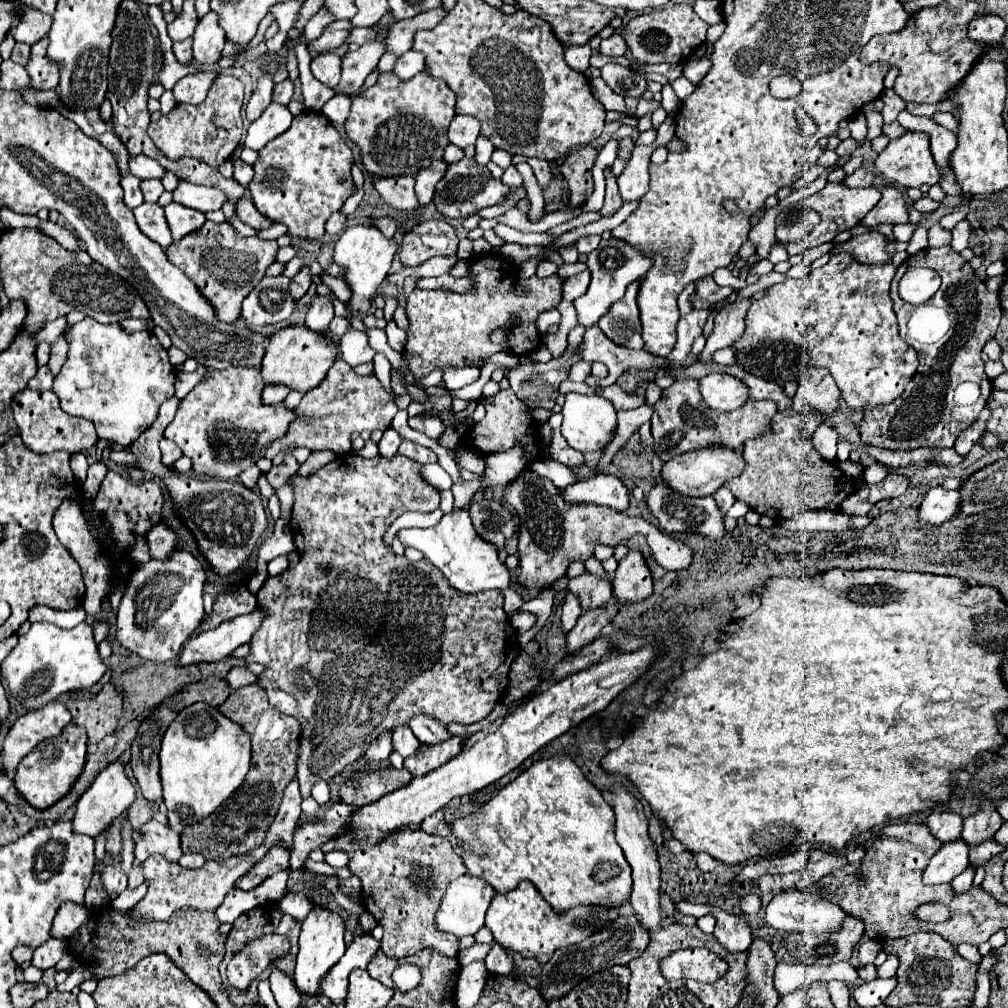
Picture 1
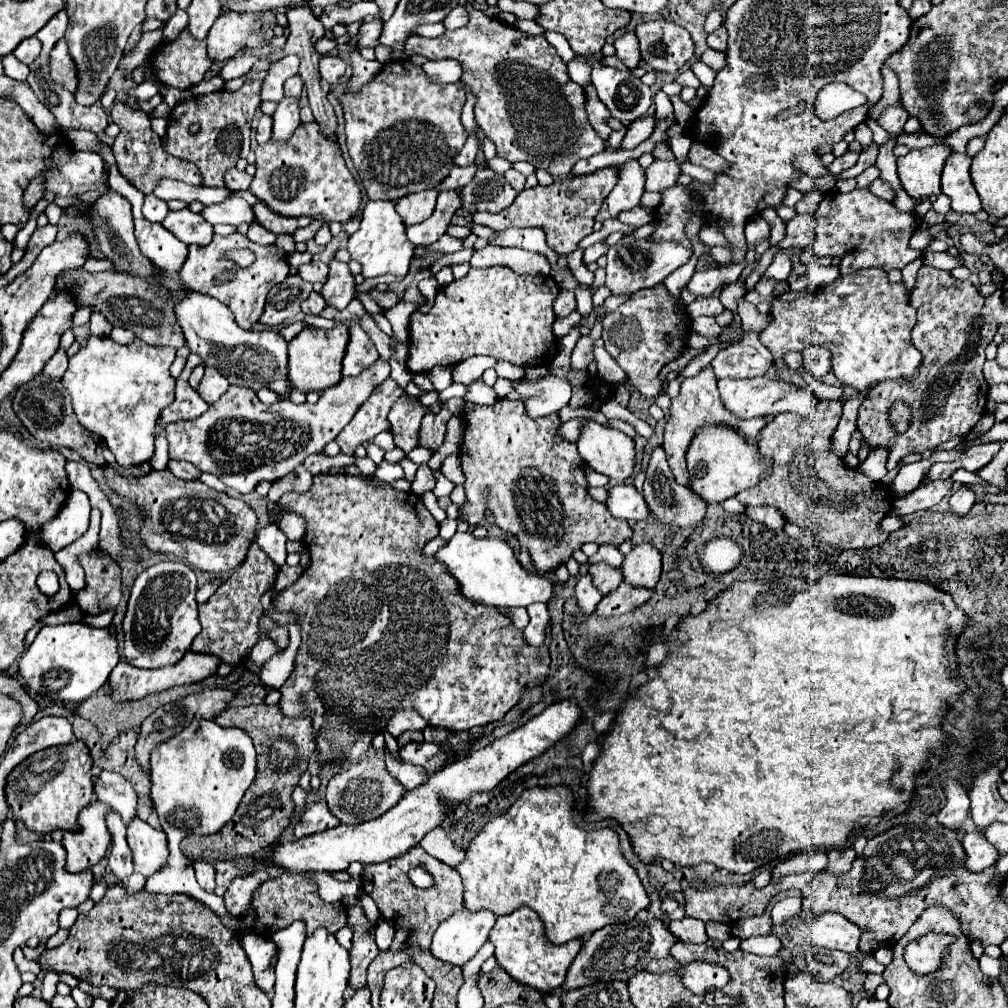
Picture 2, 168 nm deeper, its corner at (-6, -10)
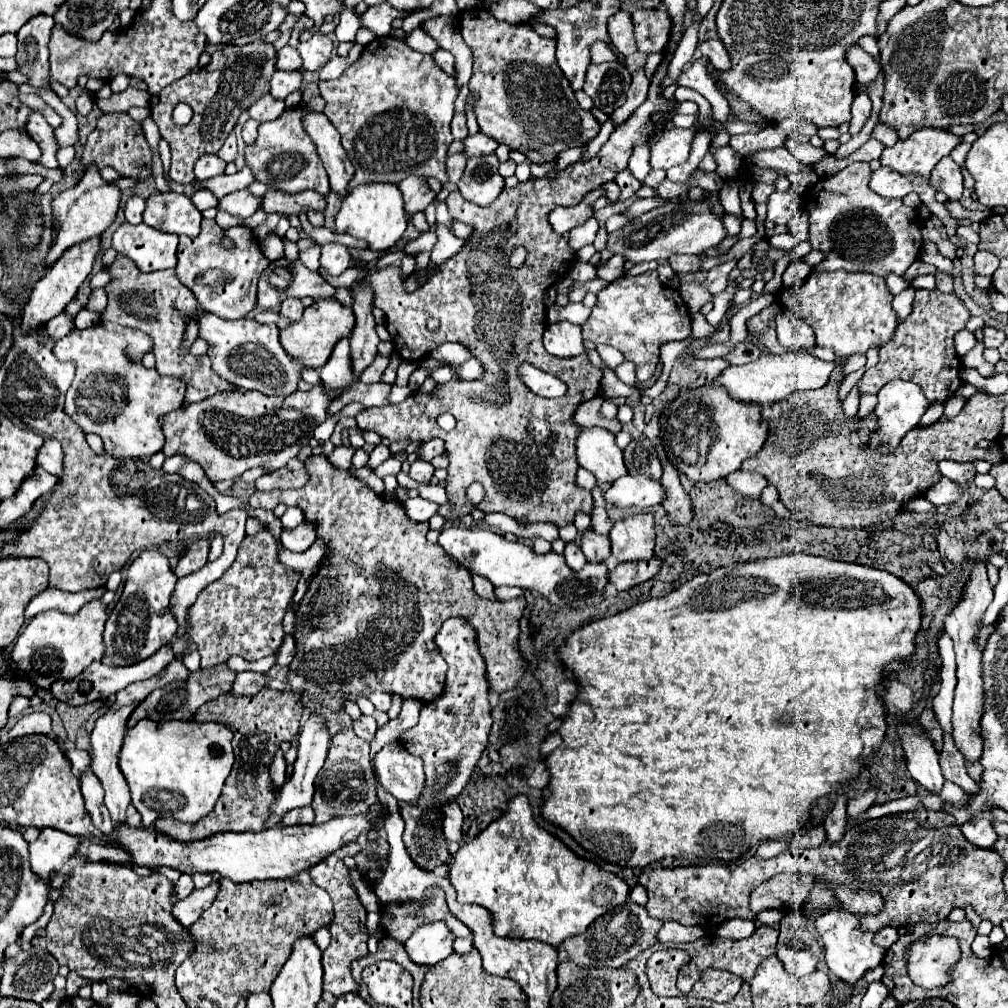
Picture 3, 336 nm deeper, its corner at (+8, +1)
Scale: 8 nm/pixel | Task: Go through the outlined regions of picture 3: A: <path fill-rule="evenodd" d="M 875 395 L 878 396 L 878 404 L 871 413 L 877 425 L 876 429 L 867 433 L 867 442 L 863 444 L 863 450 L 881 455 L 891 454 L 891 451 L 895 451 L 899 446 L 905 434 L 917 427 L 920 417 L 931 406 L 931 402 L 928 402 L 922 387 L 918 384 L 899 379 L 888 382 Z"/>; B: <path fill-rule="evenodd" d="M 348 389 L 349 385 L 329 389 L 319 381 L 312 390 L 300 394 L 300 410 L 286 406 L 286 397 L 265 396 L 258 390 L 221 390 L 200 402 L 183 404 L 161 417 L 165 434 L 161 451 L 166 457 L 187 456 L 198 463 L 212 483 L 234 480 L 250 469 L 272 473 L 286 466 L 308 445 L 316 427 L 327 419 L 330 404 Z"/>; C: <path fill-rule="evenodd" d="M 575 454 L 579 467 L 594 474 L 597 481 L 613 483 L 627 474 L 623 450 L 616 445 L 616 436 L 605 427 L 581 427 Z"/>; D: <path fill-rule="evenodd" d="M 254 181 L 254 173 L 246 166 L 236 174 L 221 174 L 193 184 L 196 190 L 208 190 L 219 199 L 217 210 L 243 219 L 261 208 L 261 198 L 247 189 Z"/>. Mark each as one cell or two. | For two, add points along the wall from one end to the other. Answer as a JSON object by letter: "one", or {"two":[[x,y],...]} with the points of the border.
{"A":"one","B":"one","C":"one","D":{"two":[[246,189],[238,189],[226,193],[219,199]]}}

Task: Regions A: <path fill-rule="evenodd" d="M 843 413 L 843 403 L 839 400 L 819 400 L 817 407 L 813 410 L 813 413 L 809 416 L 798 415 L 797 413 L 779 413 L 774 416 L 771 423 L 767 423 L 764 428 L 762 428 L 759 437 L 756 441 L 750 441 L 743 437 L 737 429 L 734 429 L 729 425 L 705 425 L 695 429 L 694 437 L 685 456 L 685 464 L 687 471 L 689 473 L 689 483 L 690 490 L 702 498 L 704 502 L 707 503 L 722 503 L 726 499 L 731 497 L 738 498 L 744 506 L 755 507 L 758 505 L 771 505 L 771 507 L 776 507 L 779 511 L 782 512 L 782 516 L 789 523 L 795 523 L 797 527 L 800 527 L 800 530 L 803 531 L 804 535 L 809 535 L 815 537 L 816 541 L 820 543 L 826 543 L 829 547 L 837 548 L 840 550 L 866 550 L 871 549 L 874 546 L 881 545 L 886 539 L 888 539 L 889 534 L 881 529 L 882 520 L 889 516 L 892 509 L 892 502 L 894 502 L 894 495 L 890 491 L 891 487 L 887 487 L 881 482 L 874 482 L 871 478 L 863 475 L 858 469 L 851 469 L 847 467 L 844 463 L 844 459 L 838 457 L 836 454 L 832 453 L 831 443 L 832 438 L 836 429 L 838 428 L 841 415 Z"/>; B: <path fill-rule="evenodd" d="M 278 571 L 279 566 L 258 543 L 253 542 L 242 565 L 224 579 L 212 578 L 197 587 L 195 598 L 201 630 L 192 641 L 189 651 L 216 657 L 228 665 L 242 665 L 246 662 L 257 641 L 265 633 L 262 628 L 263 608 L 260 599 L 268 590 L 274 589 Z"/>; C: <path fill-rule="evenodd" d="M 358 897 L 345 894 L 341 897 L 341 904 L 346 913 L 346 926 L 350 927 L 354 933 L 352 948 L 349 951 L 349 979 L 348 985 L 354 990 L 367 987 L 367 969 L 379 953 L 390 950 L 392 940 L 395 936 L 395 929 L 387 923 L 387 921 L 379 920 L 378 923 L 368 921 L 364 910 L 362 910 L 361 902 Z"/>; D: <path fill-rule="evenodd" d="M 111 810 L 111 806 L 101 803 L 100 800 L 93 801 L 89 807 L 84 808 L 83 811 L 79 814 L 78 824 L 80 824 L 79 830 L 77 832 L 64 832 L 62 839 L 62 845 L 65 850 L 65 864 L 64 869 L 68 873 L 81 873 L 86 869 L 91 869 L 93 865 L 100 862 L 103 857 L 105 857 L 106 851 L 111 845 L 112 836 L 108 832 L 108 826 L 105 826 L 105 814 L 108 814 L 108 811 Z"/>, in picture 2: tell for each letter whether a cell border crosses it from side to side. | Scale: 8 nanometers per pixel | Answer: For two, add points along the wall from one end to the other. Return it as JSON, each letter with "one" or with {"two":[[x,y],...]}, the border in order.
{"A":{"two":[[756,441],[759,453],[769,464],[769,470],[754,485],[743,488],[735,496]]},"B":{"two":[[223,579],[217,589],[204,602],[198,604]]},"C":{"two":[[377,923],[374,932],[374,942],[381,951]]},"D":"one"}

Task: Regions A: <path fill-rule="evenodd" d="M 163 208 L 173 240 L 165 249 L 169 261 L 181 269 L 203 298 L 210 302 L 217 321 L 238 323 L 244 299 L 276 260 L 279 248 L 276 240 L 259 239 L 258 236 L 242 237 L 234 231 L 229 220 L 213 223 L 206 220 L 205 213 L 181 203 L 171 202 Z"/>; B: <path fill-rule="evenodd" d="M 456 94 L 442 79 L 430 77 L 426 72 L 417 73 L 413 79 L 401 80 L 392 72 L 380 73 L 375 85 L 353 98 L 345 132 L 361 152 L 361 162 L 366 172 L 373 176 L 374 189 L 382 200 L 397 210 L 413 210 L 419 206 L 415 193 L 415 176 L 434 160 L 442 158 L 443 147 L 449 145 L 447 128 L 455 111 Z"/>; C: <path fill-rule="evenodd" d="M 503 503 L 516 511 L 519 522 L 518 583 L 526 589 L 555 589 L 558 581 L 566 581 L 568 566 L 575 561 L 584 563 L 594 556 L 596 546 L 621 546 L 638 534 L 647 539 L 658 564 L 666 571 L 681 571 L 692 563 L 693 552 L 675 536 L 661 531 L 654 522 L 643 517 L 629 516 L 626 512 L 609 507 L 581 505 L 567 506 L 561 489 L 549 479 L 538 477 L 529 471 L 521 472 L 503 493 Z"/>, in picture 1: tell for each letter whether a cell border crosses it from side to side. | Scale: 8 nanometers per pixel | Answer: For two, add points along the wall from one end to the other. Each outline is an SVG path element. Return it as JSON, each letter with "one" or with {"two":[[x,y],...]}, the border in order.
{"A":{"two":[[207,220],[197,229],[192,230],[173,242]]},"B":{"two":[[414,176],[388,175],[373,177]]},"C":"one"}

